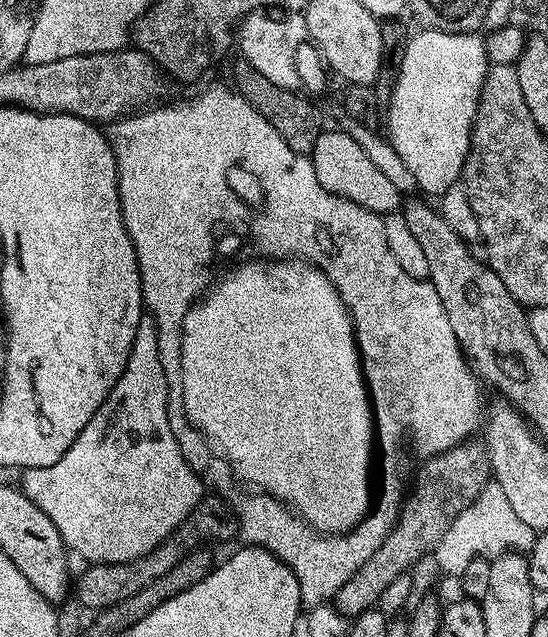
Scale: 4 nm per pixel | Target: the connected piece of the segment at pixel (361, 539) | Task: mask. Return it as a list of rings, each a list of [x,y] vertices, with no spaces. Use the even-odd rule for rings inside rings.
[[[214,85],[207,93],[202,93],[199,97],[192,98],[191,101],[182,101],[179,105],[166,105],[163,109],[154,109],[158,107],[147,108],[137,115],[127,115],[117,121],[109,122],[105,126],[104,132],[106,142],[112,147],[114,158],[116,159],[120,211],[124,219],[124,227],[132,239],[132,247],[136,251],[136,259],[140,267],[142,300],[148,310],[148,316],[156,323],[156,347],[160,347],[160,367],[164,367],[166,386],[168,387],[168,423],[172,427],[172,435],[176,435],[176,443],[180,443],[180,455],[184,455],[184,459],[188,459],[188,467],[192,467],[192,471],[198,474],[201,484],[207,490],[222,491],[218,489],[230,489],[233,485],[236,485],[236,478],[234,470],[226,462],[225,457],[216,455],[214,446],[186,418],[181,391],[181,337],[184,317],[188,315],[191,304],[197,302],[215,284],[216,276],[214,277],[214,272],[225,261],[235,260],[234,262],[237,262],[239,260],[239,258],[237,259],[238,253],[250,248],[254,248],[259,253],[257,256],[262,259],[290,259],[295,255],[300,255],[301,260],[309,261],[311,265],[317,267],[318,271],[323,273],[333,283],[340,295],[340,299],[346,304],[346,308],[349,309],[350,316],[354,318],[352,340],[358,344],[355,345],[356,352],[362,356],[362,374],[366,377],[366,389],[370,392],[370,408],[374,411],[374,432],[376,434],[376,445],[380,450],[380,457],[382,453],[382,494],[379,497],[377,494],[376,504],[355,529],[333,535],[319,533],[318,530],[313,529],[312,526],[301,519],[290,521],[290,517],[292,518],[290,506],[285,505],[283,501],[277,501],[269,493],[246,491],[250,493],[240,494],[238,502],[233,502],[232,505],[234,516],[238,518],[237,536],[239,538],[243,537],[243,542],[246,545],[259,545],[260,548],[267,549],[272,555],[276,555],[276,559],[280,559],[285,563],[292,571],[292,575],[296,575],[296,583],[300,583],[303,606],[313,607],[333,602],[337,598],[340,587],[344,587],[344,583],[348,583],[348,579],[352,579],[352,575],[356,575],[356,571],[360,571],[360,567],[364,567],[364,563],[368,563],[368,559],[372,559],[372,555],[376,555],[376,551],[380,551],[380,543],[384,543],[384,539],[388,539],[388,535],[394,529],[395,521],[398,520],[402,502],[406,500],[408,487],[400,487],[400,485],[408,485],[412,475],[404,475],[404,471],[412,471],[415,468],[416,459],[428,458],[428,451],[430,451],[430,457],[434,457],[438,453],[443,453],[452,447],[456,447],[462,441],[471,440],[477,434],[474,433],[477,429],[479,432],[480,426],[484,421],[484,405],[482,409],[483,390],[480,388],[480,382],[474,370],[470,368],[466,354],[463,353],[460,347],[456,331],[452,331],[448,315],[444,311],[444,303],[440,303],[440,295],[436,295],[434,286],[430,284],[429,280],[421,281],[412,275],[408,275],[408,271],[404,271],[404,267],[400,267],[400,263],[396,263],[396,255],[392,255],[392,251],[388,247],[388,239],[384,235],[382,217],[377,213],[366,210],[362,206],[358,206],[354,202],[350,202],[346,198],[338,197],[325,190],[316,177],[311,158],[307,154],[292,151],[292,147],[288,147],[288,143],[284,143],[284,139],[278,134],[276,127],[272,127],[272,123],[268,123],[268,119],[264,119],[264,115],[260,115],[255,111],[243,99],[241,93],[227,89],[222,85]],[[344,261],[348,261],[346,265],[350,265],[356,275],[344,275]],[[408,443],[412,443],[412,447],[416,449],[416,459],[408,459],[406,461],[404,453],[410,449]]]

